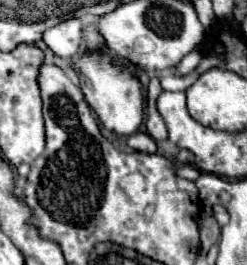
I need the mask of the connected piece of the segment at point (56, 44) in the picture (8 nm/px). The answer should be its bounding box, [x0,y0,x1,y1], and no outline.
[44,19,82,59]

